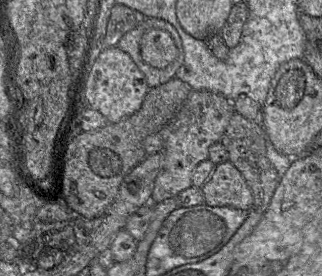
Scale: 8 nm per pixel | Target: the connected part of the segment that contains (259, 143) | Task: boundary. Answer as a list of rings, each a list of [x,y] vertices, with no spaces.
[[[234,112],[220,139],[230,161],[242,174],[253,195],[253,208],[264,213],[280,181],[280,175],[266,156],[266,133],[260,121],[249,120]]]

